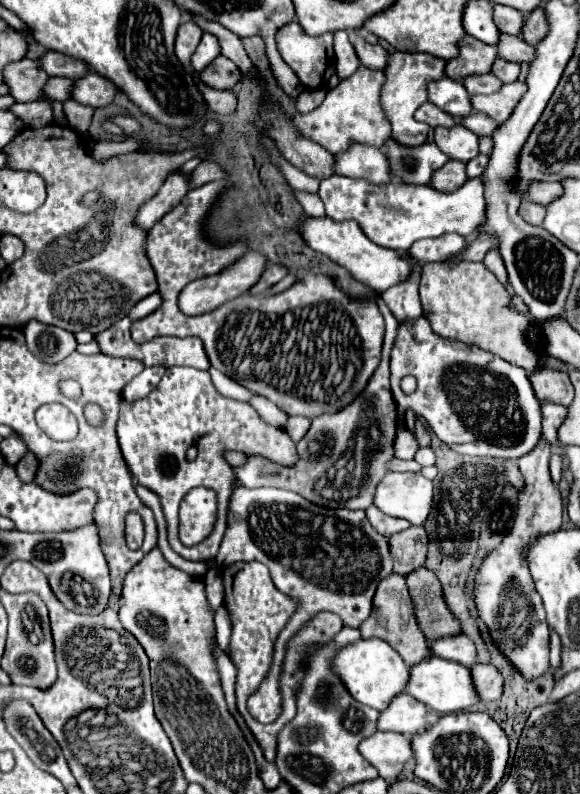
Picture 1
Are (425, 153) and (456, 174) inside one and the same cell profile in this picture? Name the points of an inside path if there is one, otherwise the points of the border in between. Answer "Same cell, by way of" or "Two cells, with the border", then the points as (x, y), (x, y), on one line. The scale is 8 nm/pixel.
Two cells, with the border (430, 185), (433, 175), (435, 175), (435, 173), (439, 171), (440, 168), (443, 168), (444, 164), (446, 164), (446, 162), (448, 162), (449, 159)

